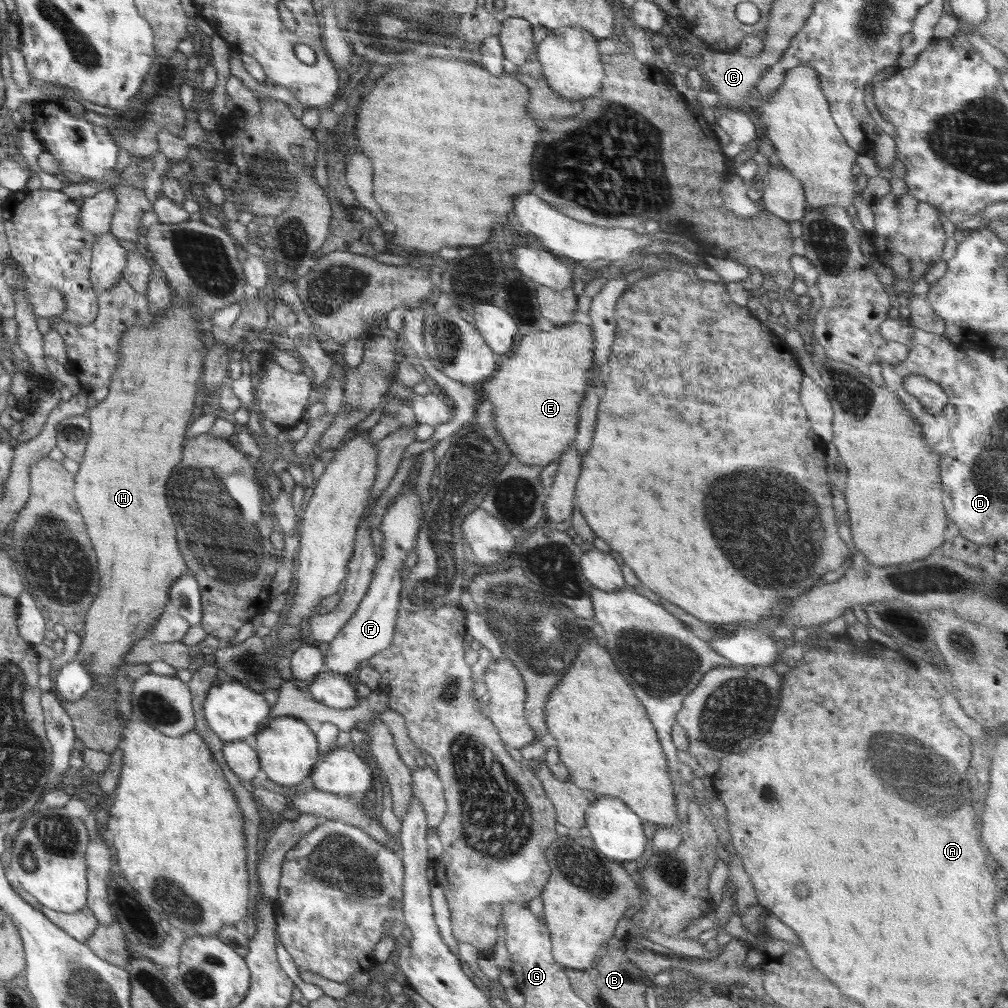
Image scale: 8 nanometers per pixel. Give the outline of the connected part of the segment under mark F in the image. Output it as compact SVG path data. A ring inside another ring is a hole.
M408 490L397 498L384 514L382 523L377 526L384 537L381 545L383 554L374 569L374 576L358 609L341 628L336 638L325 645L324 670L347 675L363 666L366 659L372 658L390 646L395 633L401 584L405 574L404 561L417 544L417 535L423 520L423 507L416 490Z

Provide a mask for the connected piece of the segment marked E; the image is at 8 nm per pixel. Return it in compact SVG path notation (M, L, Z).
M588 322L556 326L550 331L524 335L518 350L504 356L500 368L489 380L479 384L482 400L492 403L492 420L499 435L506 440L511 453L524 465L546 466L572 444L578 432L578 411L587 391L593 364L594 339Z

